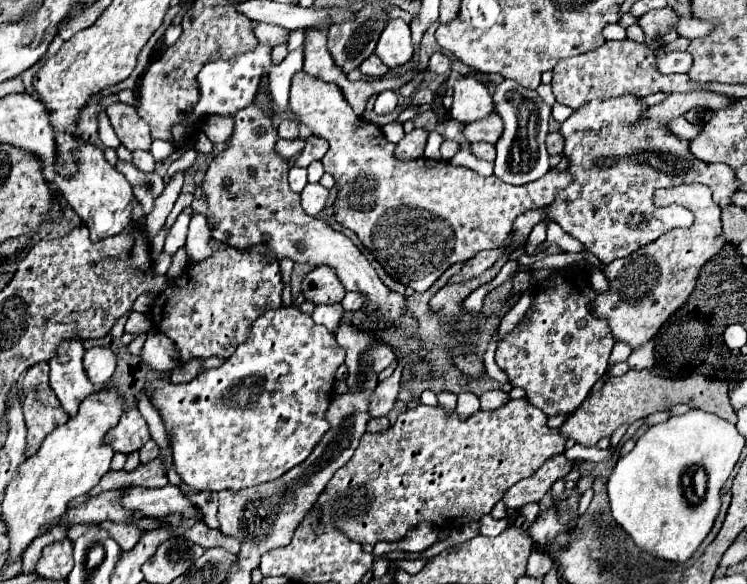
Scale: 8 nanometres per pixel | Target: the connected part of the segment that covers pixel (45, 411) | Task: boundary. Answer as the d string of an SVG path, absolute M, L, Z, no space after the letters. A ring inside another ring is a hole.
M40 362L30 366L22 376L20 376L20 386L24 390L24 420L28 428L28 456L32 456L38 448L40 442L58 426L66 424L68 414L62 410L54 390L50 388L48 380L48 364Z

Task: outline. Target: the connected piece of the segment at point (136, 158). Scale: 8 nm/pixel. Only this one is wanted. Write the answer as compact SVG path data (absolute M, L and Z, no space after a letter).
M136 150L132 152L132 162L142 170L142 172L152 172L154 170L154 158L146 150Z

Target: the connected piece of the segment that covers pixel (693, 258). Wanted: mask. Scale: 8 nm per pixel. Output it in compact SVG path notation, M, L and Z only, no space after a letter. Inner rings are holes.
M682 184L674 188L662 188L654 192L654 204L656 206L670 206L670 204L680 204L684 208L692 208L694 214L694 224L690 228L672 228L664 232L658 240L634 250L630 256L614 260L612 264L604 266L604 276L610 284L606 292L596 292L596 298L592 300L592 316L608 320L610 332L614 342L624 342L630 348L646 344L658 328L684 304L686 296L694 290L698 270L704 262L708 262L720 248L726 244L722 236L722 224L720 224L720 206L714 204L712 192L704 184Z

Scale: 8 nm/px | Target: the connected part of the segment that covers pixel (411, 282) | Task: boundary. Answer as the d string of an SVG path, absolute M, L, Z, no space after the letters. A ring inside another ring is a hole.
M302 70L292 76L290 112L298 124L308 126L312 134L328 140L330 144L326 156L322 158L322 164L324 170L334 176L336 186L340 188L334 202L334 218L344 228L356 232L358 240L372 252L372 256L382 264L388 276L404 286L410 286L416 292L428 290L448 266L464 262L480 250L502 246L510 238L516 216L552 204L558 190L572 184L572 174L568 170L548 170L542 178L534 182L512 186L498 180L496 176L484 178L470 168L452 166L444 160L420 158L410 162L398 162L394 158L394 144L384 138L380 126L354 116L342 90L334 82L324 82Z

